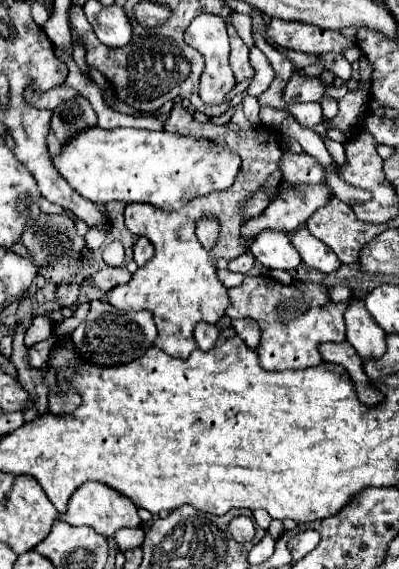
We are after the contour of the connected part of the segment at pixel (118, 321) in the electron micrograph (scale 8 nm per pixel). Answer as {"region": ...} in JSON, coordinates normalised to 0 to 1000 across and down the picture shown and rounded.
{"region":[[[228,529],[218,561],[208,561],[178,589],[193,620],[203,620],[213,634],[228,634],[243,641],[323,638],[333,631],[353,627],[383,606],[388,592],[393,592],[393,575],[388,575],[378,550],[298,547],[283,536],[258,533],[258,529]]]}

